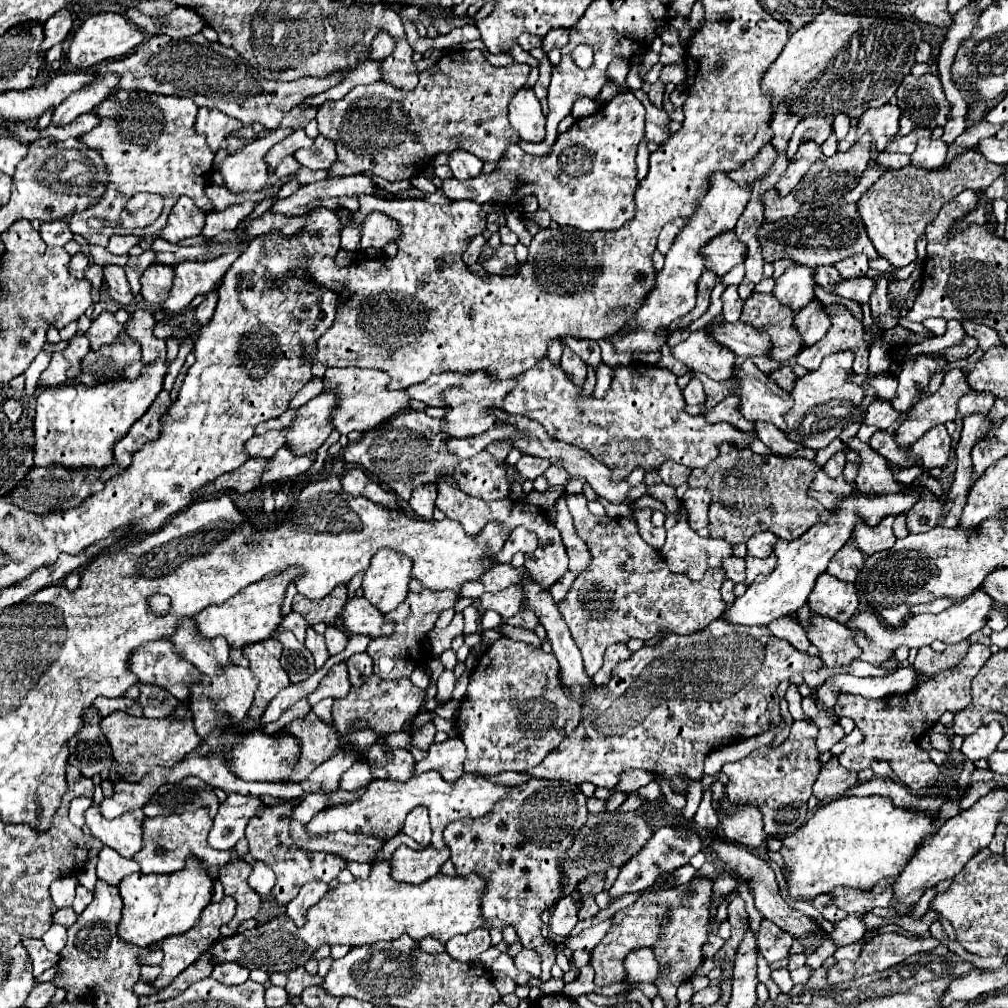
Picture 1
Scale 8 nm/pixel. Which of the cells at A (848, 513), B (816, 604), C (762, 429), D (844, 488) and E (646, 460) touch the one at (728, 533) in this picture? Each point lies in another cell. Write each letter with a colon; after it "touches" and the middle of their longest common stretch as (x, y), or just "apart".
A: touches (806, 530)
B: apart
C: touches (781, 456)
D: touches (816, 498)
E: touches (718, 454)

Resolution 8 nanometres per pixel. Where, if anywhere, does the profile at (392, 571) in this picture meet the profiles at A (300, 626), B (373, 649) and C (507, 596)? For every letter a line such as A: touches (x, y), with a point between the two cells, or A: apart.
A: apart
B: touches (402, 600)
C: apart

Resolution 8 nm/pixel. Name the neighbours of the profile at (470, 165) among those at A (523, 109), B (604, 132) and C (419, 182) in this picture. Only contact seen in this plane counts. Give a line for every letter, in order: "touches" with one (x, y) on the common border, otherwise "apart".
A: apart
B: touches (466, 179)
C: apart

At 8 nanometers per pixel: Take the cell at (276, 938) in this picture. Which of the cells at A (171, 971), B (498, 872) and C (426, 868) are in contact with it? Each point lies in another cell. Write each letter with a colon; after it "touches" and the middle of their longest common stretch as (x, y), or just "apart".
A: touches (212, 944)
B: touches (481, 889)
C: touches (407, 882)

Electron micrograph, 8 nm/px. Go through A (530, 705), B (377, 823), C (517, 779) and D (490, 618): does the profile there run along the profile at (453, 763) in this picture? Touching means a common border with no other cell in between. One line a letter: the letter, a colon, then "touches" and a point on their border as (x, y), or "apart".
A: touches (465, 753)
B: touches (441, 775)
C: apart
D: apart

